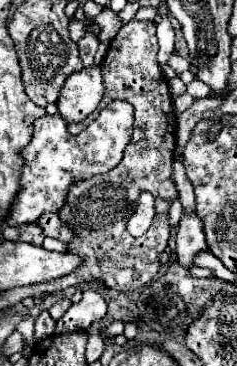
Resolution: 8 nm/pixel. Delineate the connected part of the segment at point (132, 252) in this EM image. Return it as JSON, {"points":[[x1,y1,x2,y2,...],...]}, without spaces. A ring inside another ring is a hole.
{"points":[[131,20,113,38,101,64,105,94,97,106,97,112,111,100,127,100,133,104,133,138,115,170,83,182,75,182,69,190,65,206,59,210,61,220,69,224,69,228,73,228,79,236,67,246,67,250,79,254,85,260,85,266,95,280,101,280,107,284,107,288,119,292,133,292,143,288,157,276,161,266,159,256,167,248,169,240,169,224,165,214,157,214,141,238,133,238,127,232,125,222,133,212,137,194,141,190,149,190,153,196,167,200,177,196,175,184,171,180,171,164,175,152,175,112,169,86,157,62,157,50,159,46,155,38,155,22]]}

